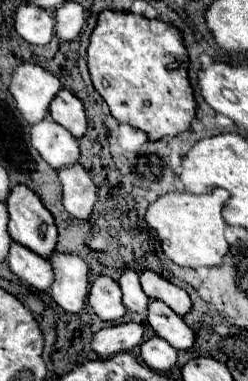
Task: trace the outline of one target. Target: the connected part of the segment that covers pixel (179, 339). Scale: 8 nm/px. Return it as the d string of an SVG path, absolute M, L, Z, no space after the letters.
M156 299L150 301L146 319L150 327L156 331L156 335L166 339L174 349L184 351L192 347L194 331L184 323L184 319L178 313L168 309L168 305L164 305L162 301Z

